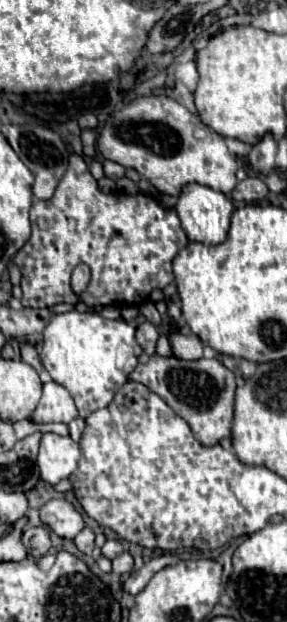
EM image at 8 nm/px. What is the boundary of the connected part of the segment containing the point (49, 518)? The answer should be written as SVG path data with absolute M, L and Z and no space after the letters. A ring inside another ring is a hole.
M52 499L40 509L40 519L56 535L64 539L74 539L84 529L84 519L72 503L66 499Z

